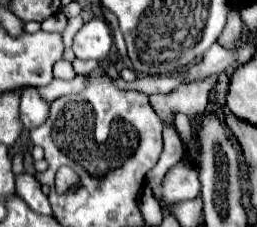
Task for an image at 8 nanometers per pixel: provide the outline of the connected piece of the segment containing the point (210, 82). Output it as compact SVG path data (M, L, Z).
M211 75L209 79L197 79L197 83L187 83L177 87L175 91L167 95L153 95L151 105L155 113L173 127L175 113L185 113L189 119L197 119L205 113L209 103L209 93L217 83L217 75Z

